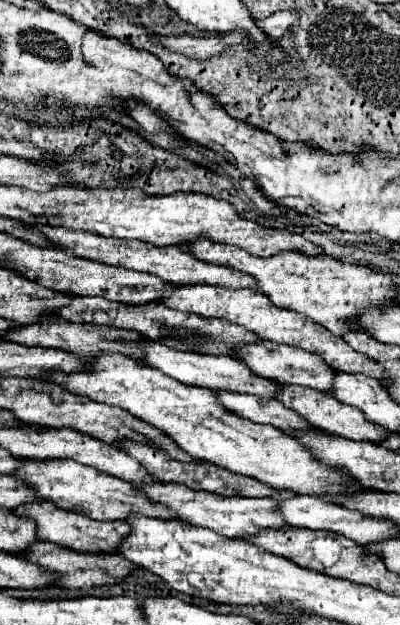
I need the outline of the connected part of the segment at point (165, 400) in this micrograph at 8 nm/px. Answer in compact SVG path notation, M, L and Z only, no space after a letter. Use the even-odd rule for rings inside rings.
M100 353L98 357L84 359L84 369L80 371L50 371L46 379L58 383L70 393L122 407L134 417L168 433L188 455L212 461L224 469L254 477L272 487L292 489L300 495L324 495L336 493L336 489L340 489L340 479L352 481L352 477L342 473L342 469L332 469L318 463L300 443L292 441L292 437L284 437L284 433L280 433L276 427L258 425L228 413L220 403L216 403L214 393L208 393L208 389L184 385L126 355Z

